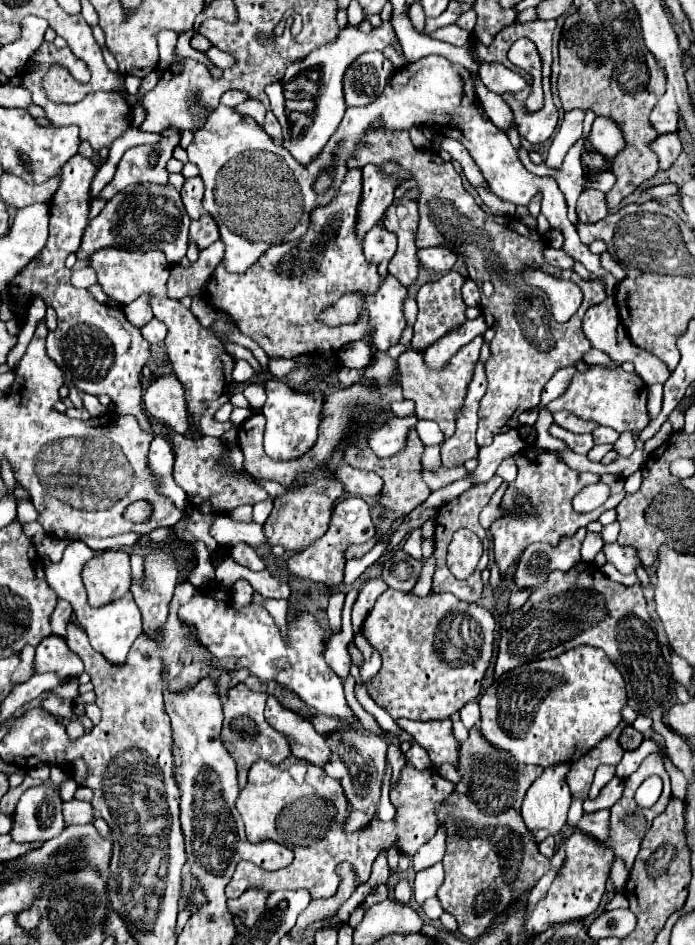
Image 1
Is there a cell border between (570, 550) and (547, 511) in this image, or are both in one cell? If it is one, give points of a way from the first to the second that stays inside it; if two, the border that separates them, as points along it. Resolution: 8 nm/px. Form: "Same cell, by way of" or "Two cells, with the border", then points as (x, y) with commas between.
Two cells, with the border (510, 579), (516, 570), (523, 552), (532, 543), (540, 542), (557, 545), (563, 536), (573, 535), (578, 529), (586, 528)

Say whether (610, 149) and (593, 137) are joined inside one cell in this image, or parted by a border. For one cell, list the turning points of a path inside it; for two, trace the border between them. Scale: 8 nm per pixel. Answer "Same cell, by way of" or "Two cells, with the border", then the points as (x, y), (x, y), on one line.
Same cell, by way of (602, 141)

